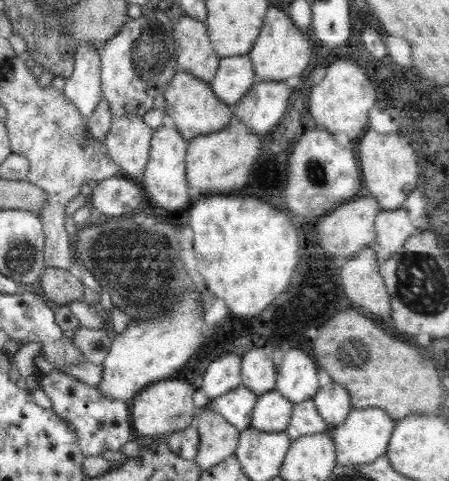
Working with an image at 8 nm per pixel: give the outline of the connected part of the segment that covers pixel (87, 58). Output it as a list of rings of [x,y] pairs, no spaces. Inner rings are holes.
[[[80,42],[79,49],[75,55],[74,73],[67,79],[65,92],[72,102],[76,103],[78,110],[84,117],[89,118],[103,101],[103,62],[101,49],[96,48],[93,43]]]

